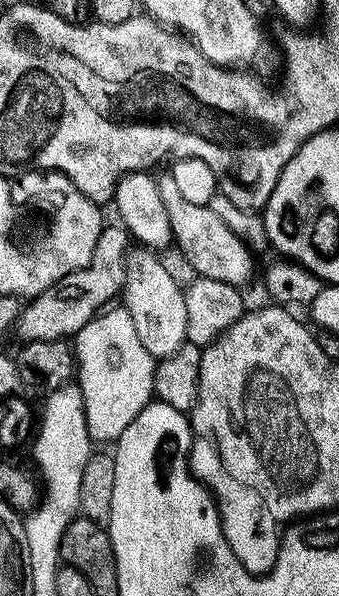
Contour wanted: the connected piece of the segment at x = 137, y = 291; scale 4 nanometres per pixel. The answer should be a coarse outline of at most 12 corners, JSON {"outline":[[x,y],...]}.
{"outline":[[133,250],[121,300],[155,359],[187,344],[183,286]]}

